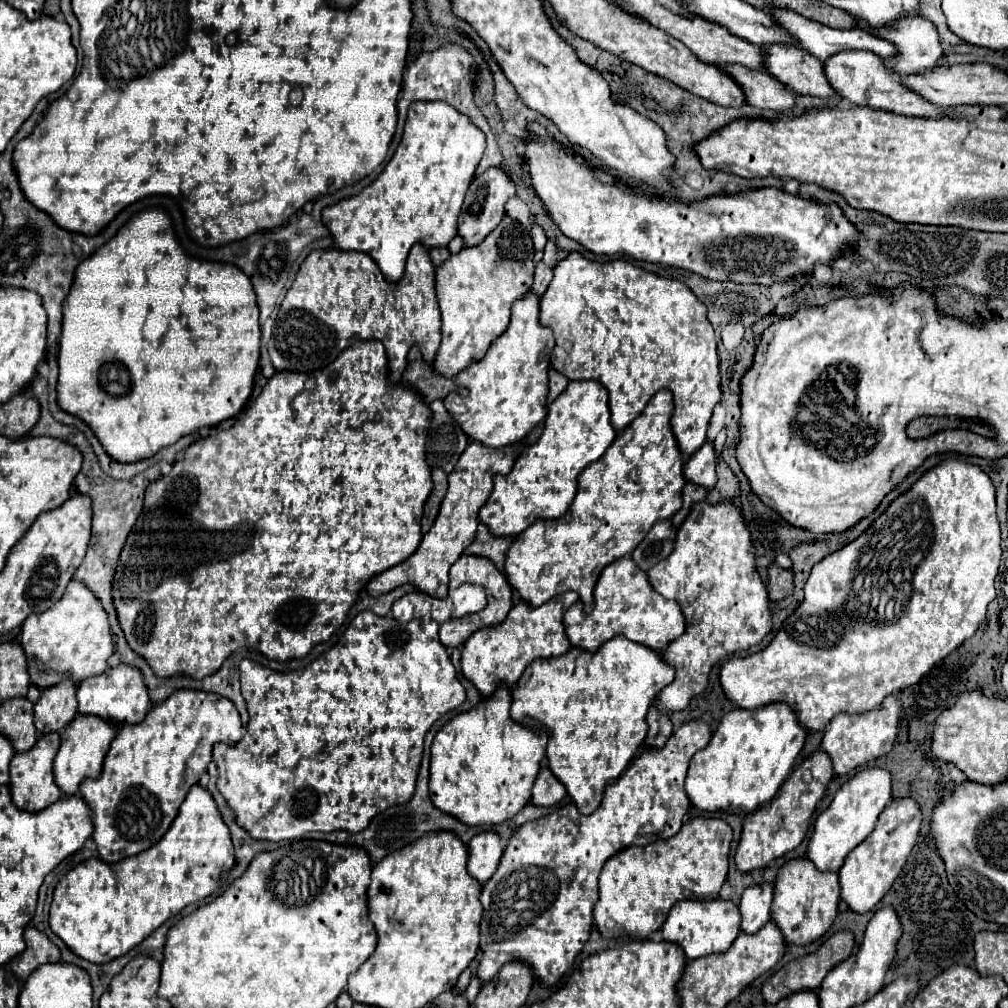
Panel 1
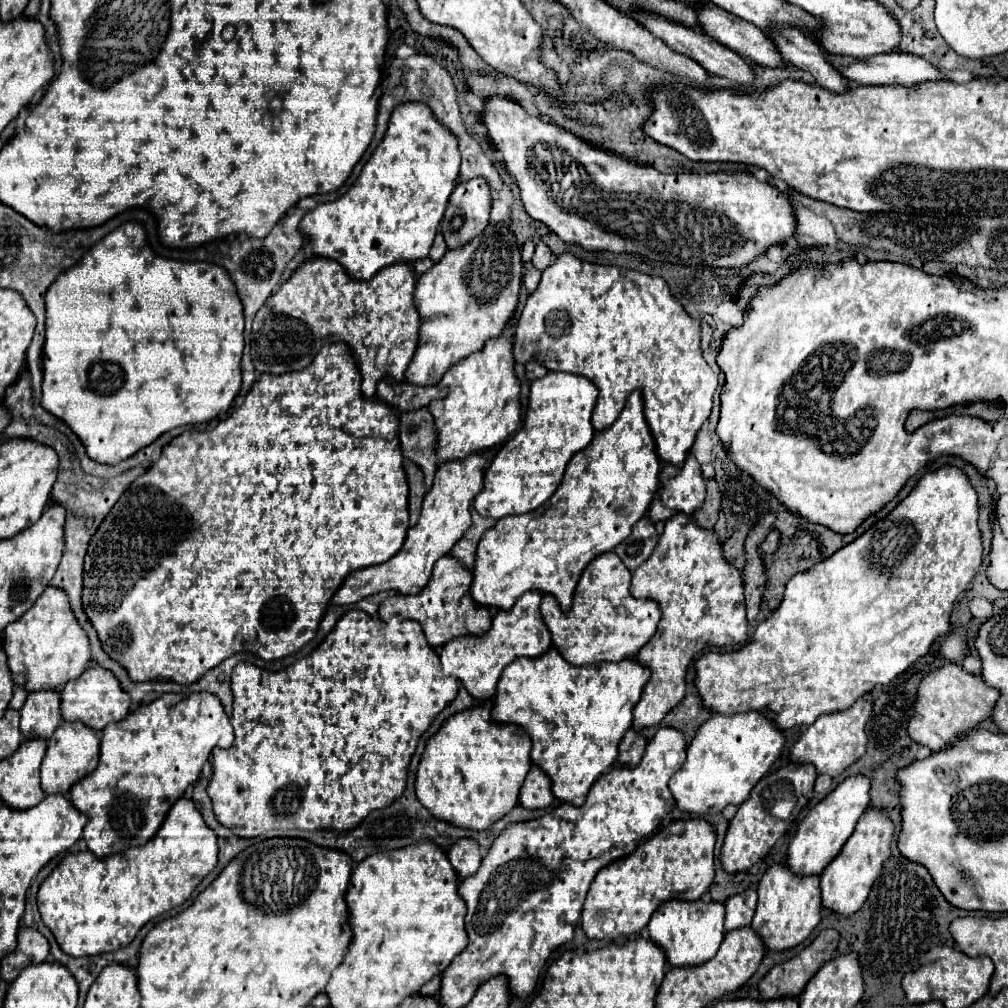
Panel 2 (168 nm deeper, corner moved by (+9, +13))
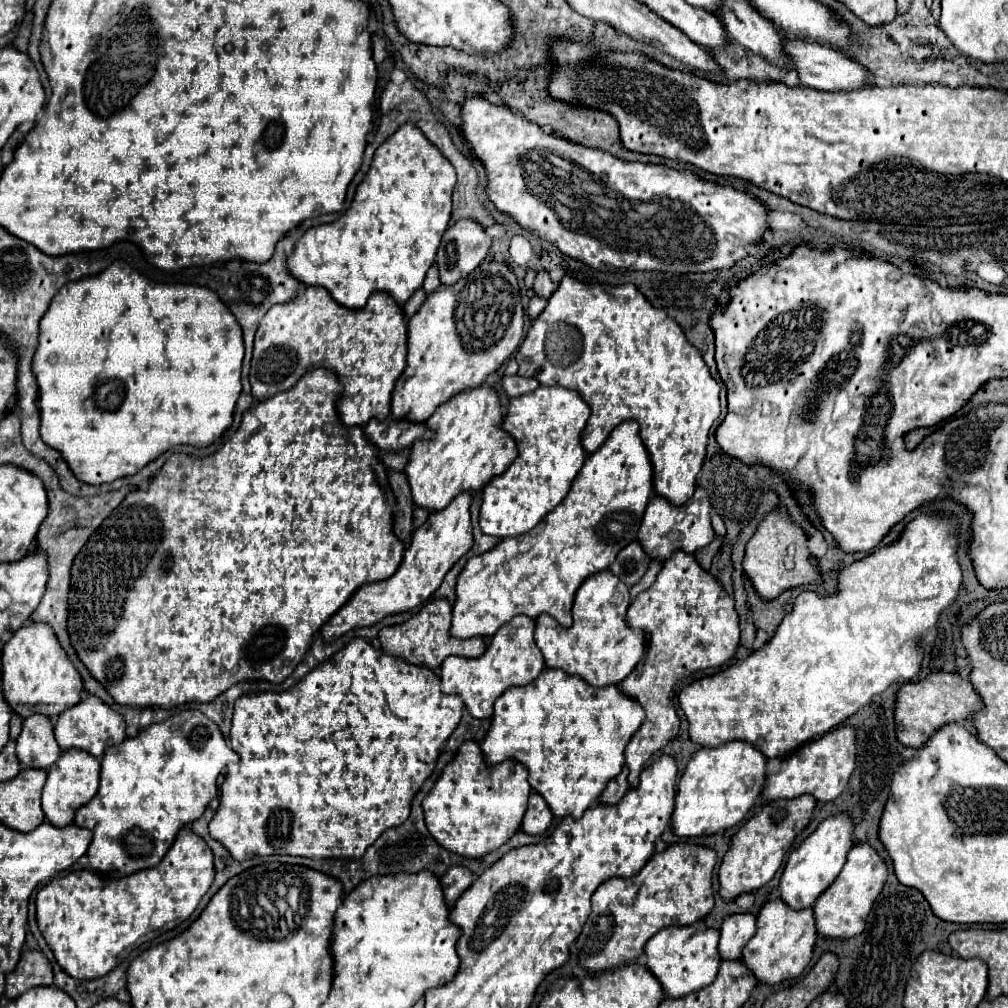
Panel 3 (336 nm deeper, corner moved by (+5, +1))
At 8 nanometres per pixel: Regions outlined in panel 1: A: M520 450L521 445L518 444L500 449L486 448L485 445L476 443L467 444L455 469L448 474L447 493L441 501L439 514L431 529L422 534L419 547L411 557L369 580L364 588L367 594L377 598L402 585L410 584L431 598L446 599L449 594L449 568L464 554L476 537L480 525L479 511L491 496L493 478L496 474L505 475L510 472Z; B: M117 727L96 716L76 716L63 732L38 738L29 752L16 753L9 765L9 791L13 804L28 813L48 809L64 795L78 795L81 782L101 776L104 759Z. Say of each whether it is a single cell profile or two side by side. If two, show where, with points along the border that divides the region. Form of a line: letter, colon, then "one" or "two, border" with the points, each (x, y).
A: one
B: two, border (60, 734), (58, 750), (52, 763), (52, 773), (54, 782), (64, 794)

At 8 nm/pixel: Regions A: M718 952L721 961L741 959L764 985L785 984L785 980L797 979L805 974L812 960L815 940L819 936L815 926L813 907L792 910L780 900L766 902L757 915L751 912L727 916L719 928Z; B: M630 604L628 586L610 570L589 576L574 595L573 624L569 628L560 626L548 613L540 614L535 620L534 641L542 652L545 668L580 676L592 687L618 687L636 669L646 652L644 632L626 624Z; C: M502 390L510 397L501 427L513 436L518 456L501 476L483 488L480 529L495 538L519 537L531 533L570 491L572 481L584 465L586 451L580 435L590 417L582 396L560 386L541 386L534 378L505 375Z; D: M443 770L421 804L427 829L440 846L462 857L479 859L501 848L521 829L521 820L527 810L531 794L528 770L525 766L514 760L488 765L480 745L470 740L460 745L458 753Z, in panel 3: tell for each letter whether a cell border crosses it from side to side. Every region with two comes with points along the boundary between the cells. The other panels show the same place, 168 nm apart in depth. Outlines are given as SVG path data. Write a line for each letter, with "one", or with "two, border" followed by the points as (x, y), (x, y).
A: two, border (757, 915), (755, 931), (741, 949), (741, 958)
B: one
C: two, border (540, 385), (532, 391), (527, 391), (510, 398)
D: one

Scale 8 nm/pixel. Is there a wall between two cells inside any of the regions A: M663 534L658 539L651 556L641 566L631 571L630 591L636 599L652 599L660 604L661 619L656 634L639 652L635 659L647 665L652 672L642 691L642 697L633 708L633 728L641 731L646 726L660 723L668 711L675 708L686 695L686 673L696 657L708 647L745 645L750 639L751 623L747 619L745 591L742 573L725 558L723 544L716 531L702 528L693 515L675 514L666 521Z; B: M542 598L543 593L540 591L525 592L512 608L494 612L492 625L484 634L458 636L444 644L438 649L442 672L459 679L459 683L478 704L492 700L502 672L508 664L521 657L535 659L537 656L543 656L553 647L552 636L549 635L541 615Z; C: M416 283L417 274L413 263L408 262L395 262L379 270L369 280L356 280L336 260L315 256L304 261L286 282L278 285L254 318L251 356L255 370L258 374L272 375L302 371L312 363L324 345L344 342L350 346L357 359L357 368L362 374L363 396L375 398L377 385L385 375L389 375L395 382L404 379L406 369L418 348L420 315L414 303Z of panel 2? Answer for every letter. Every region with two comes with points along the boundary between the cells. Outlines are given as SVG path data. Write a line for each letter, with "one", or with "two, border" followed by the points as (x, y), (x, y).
A: one
B: one
C: one

